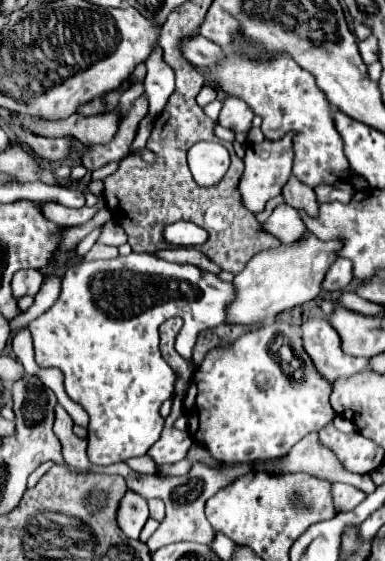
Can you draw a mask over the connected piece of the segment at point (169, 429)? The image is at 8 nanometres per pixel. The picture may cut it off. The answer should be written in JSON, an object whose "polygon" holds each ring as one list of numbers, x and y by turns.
{"polygon":[[173,400,171,414,165,420,165,430,161,432,161,438,147,452,157,464,175,464,183,458,187,458,187,454,193,446,189,432,179,432,177,428,173,428,173,422,179,416,183,416,183,402,175,408,175,400]]}

